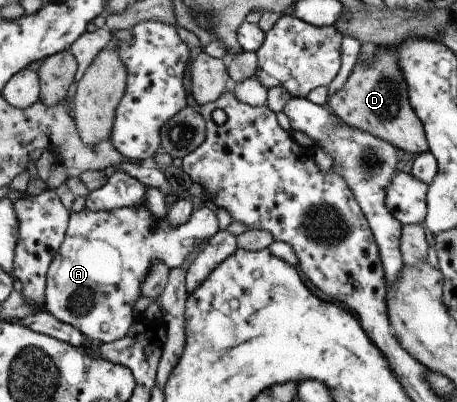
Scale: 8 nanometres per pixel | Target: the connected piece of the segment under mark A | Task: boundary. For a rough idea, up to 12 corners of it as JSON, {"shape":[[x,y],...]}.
{"shape":[[147,204],[70,213],[45,311],[104,344],[125,337],[157,262],[220,230]]}

